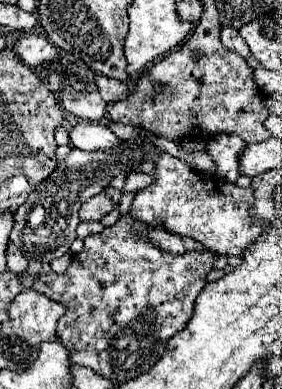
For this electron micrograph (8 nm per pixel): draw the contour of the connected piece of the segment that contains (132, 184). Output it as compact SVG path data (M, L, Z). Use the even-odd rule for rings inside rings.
M133 174L133 176L129 176L127 180L125 180L125 186L123 186L123 194L127 194L127 192L135 192L135 190L143 190L143 188L147 188L149 184L151 184L151 176L147 176L147 174Z

